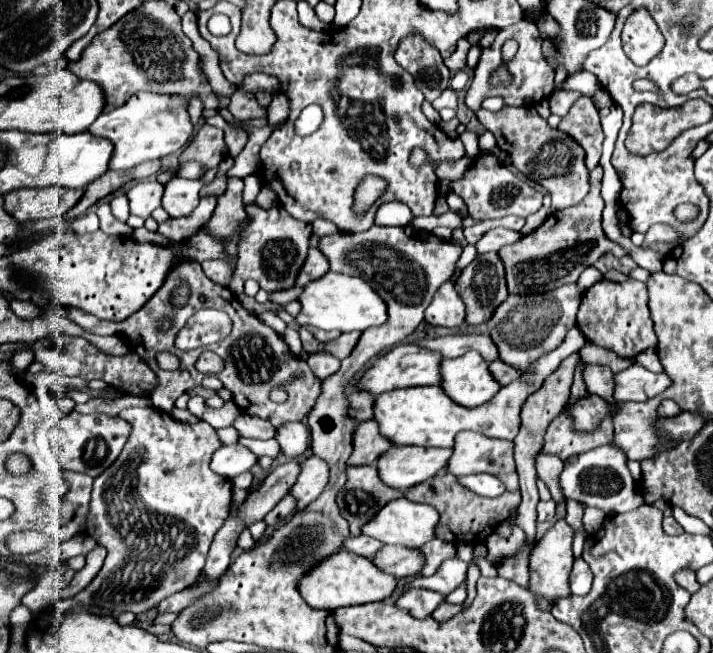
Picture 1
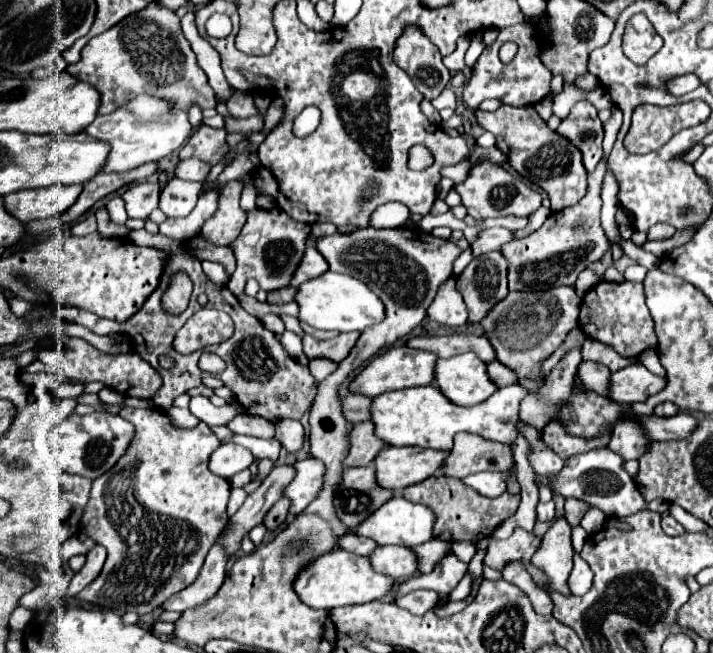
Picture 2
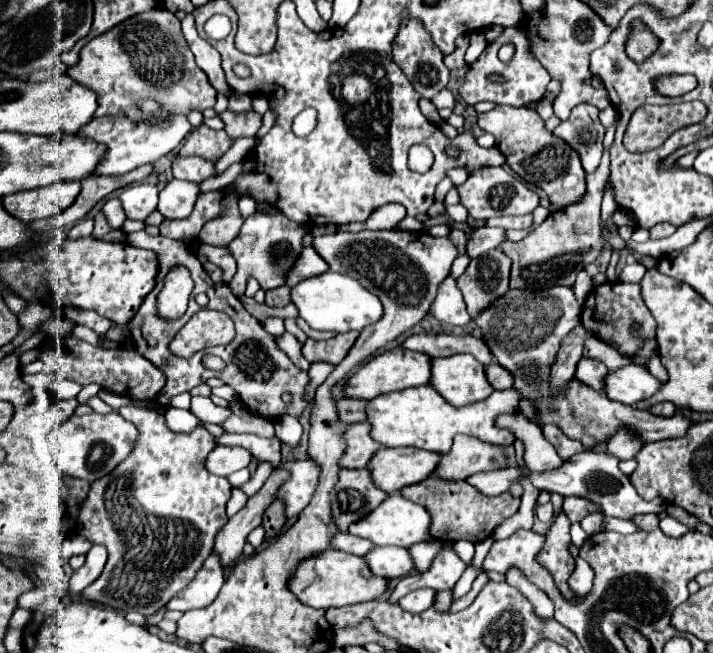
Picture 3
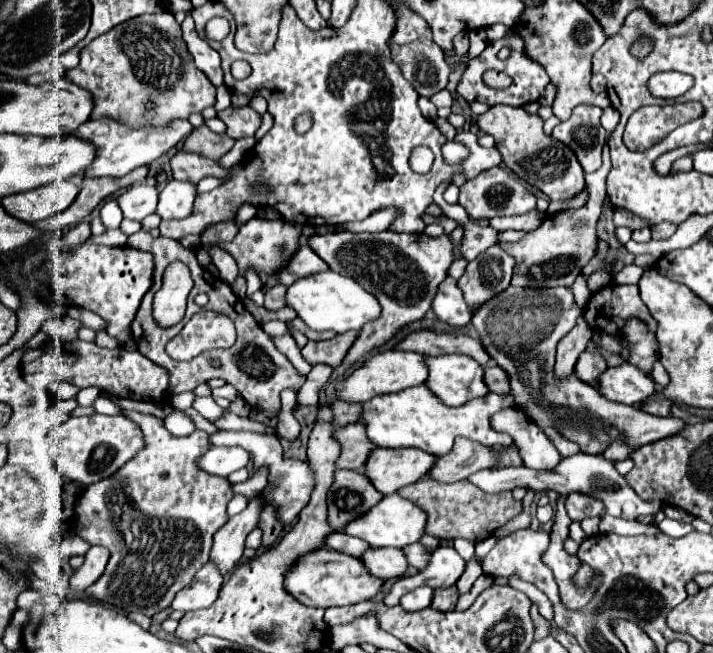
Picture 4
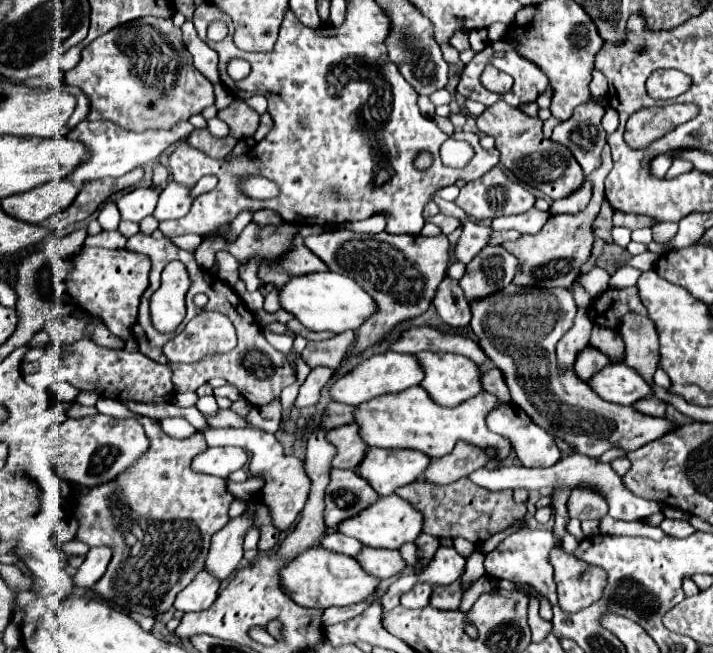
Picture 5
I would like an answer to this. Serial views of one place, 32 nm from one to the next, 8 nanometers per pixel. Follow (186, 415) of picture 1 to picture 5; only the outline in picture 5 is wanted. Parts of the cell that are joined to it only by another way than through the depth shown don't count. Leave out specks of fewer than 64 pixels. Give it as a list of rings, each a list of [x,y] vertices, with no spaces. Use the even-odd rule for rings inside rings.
[[[164,418],[164,420],[158,420],[158,426],[162,428],[164,434],[176,440],[186,440],[196,434],[196,428],[184,418]]]

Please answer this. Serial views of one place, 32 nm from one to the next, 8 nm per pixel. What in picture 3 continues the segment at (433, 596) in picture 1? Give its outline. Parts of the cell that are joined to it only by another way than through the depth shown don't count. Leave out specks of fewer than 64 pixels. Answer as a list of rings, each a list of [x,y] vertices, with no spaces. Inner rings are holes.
[[[418,588],[414,592],[408,592],[404,598],[398,600],[398,606],[402,606],[404,610],[408,612],[424,612],[432,606],[432,600],[434,600],[436,592],[430,590],[430,588]]]

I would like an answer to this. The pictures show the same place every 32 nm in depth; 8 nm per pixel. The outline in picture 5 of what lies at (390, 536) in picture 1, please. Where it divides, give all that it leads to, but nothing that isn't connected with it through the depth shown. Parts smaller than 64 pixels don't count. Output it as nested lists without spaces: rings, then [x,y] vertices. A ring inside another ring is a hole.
[[[396,494],[378,498],[376,504],[368,506],[364,512],[360,512],[352,518],[346,518],[338,524],[338,532],[352,536],[370,548],[400,548],[404,542],[414,542],[414,538],[420,534],[420,530],[422,530],[420,512],[416,512],[406,500],[402,500]]]

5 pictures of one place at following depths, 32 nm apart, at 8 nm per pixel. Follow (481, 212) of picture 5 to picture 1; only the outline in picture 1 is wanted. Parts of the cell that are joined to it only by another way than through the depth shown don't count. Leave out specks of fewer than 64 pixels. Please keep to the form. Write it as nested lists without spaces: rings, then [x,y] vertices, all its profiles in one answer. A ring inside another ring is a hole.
[[[492,156],[476,158],[474,164],[466,170],[464,178],[450,184],[450,192],[456,192],[460,198],[464,198],[464,202],[468,206],[468,214],[474,220],[502,218],[508,214],[526,218],[542,206],[542,192],[538,192],[532,186],[528,186],[526,182],[522,182],[504,164],[500,164],[498,160],[492,160]]]

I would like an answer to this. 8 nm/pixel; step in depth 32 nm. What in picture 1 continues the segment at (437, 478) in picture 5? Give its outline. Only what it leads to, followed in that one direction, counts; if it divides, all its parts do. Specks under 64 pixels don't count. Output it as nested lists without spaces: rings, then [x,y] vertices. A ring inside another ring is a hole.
[[[460,432],[454,442],[452,456],[448,460],[448,472],[454,476],[468,476],[468,474],[478,474],[478,472],[490,472],[496,474],[504,480],[508,492],[518,490],[518,474],[514,466],[514,442],[508,440],[492,440],[488,436],[480,436],[478,432]]]

